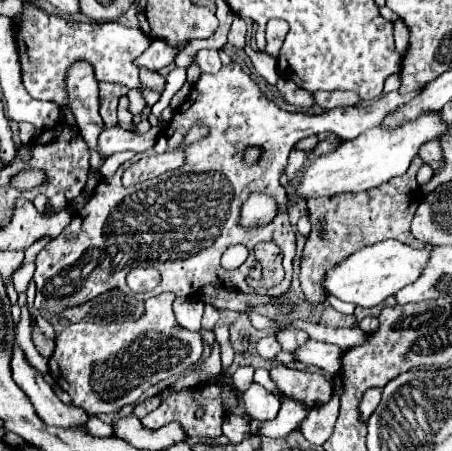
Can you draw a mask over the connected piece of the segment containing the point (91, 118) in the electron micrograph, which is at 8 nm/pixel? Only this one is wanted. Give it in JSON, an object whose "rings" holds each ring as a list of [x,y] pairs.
{"rings":[[[75,61],[75,65],[67,69],[65,89],[69,97],[67,109],[73,113],[83,139],[87,141],[91,151],[101,153],[99,135],[105,129],[105,123],[99,117],[95,71],[91,69],[91,65],[87,65],[87,61]]]}

